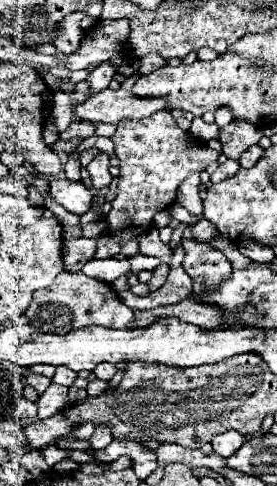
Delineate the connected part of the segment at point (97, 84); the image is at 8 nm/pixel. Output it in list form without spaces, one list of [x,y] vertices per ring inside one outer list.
[[[101,63],[87,79],[89,79],[89,89],[91,93],[97,93],[97,91],[103,91],[109,87],[111,79],[115,75],[115,67],[111,67],[109,63]]]

